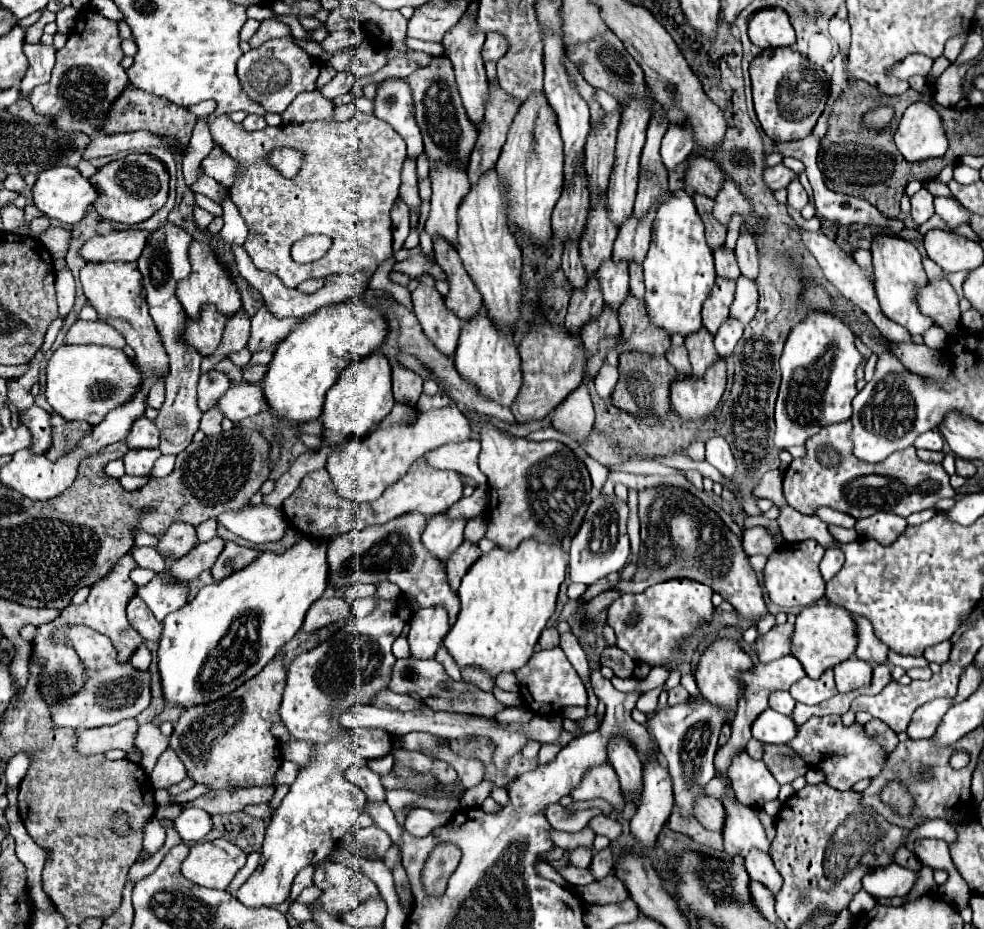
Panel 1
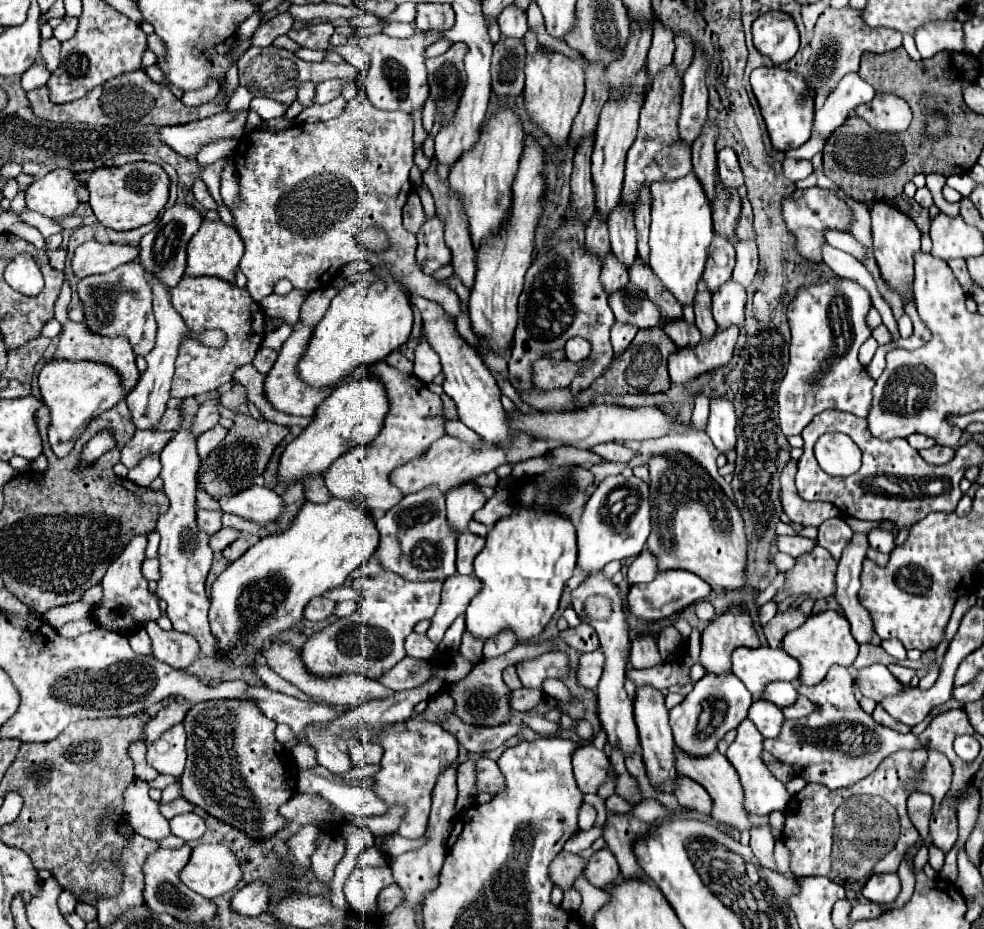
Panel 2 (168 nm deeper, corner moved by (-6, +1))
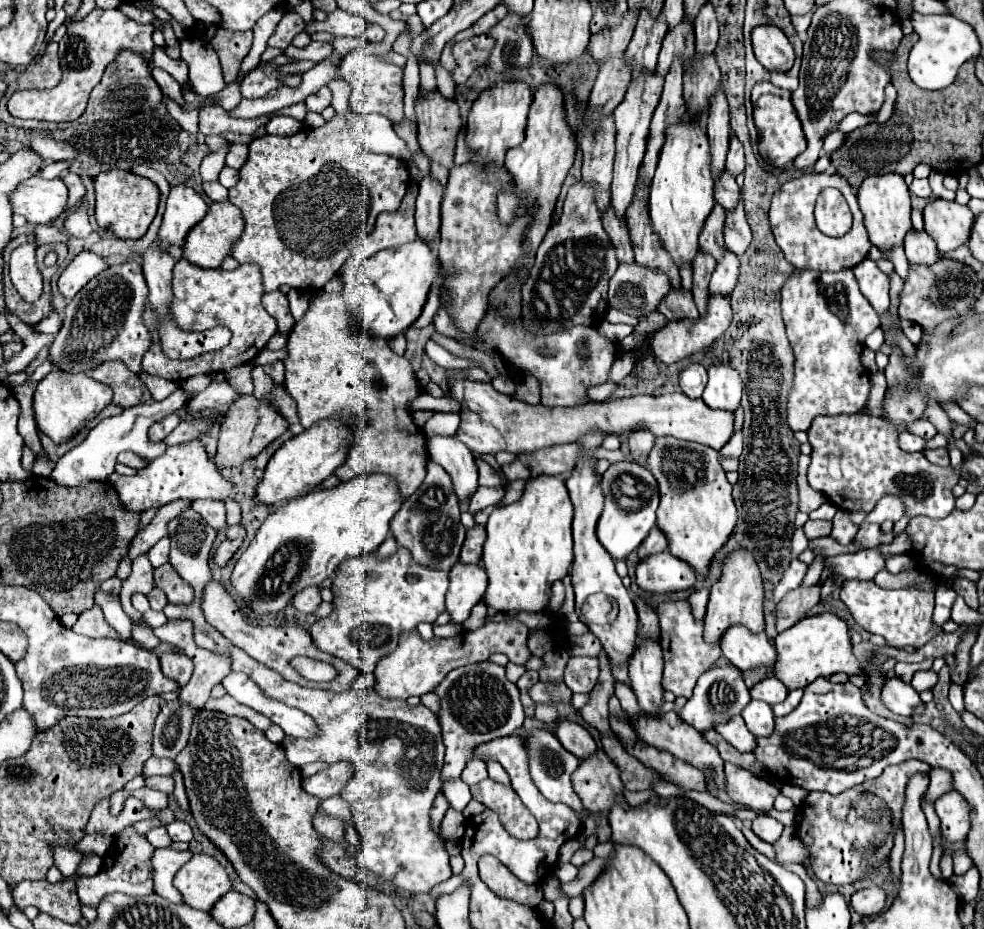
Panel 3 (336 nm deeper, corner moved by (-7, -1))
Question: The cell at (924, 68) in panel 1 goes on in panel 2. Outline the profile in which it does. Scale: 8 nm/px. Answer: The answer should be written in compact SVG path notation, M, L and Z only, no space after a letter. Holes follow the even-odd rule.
M961 21L925 23L915 31L915 45L923 59L933 57L935 53L947 49L947 45L955 45L955 51L961 53L965 49L963 23Z

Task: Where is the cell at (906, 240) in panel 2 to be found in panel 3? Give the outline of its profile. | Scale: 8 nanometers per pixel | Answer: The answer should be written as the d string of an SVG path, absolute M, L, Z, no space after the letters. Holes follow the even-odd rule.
M898 173L864 179L864 183L858 189L858 205L864 213L864 225L868 229L872 245L878 247L882 253L888 253L894 247L900 247L904 243L906 233L914 229L910 221L910 213L912 213L910 193L904 183L904 177Z

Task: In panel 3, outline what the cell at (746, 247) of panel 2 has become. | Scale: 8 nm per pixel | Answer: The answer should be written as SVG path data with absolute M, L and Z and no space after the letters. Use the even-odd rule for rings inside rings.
M742 201L738 205L736 211L726 213L726 225L724 225L724 239L726 239L726 247L728 251L736 253L736 257L742 257L748 249L748 243L752 241L752 233L750 233L750 225L744 217L744 207Z

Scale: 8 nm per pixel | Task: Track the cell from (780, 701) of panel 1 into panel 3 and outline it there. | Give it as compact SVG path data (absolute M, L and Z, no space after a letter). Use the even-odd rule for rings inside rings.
M766 677L750 689L750 695L752 695L752 699L760 699L760 701L766 701L768 705L776 705L786 699L788 689L784 687L784 683L780 679Z

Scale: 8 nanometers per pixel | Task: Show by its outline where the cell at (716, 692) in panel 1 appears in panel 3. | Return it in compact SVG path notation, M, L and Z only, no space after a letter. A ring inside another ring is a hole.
M744 549L734 551L724 563L722 579L712 585L708 611L704 617L704 639L710 645L720 645L724 629L728 629L732 625L744 625L752 633L762 633L764 631L762 603L764 603L764 589L762 589L760 571L758 571L754 557Z

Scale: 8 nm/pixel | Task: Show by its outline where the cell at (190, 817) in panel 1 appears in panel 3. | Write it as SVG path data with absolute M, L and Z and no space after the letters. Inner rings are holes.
M176 819L168 825L168 835L172 841L190 841L194 837L194 831L186 821Z

